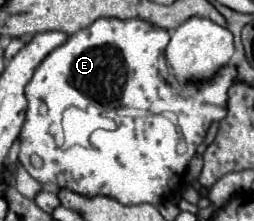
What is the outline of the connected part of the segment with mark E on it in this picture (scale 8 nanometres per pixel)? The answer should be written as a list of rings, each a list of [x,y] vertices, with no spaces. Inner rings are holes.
[[[98,19],[54,49],[38,65],[34,77],[26,85],[28,111],[20,133],[22,145],[18,155],[26,171],[40,183],[54,183],[80,195],[106,195],[124,205],[160,205],[178,187],[188,161],[204,141],[210,123],[220,121],[226,115],[226,91],[236,79],[236,67],[224,67],[210,81],[198,83],[196,89],[182,87],[178,82],[176,86],[167,83],[173,81],[174,73],[168,63],[167,70],[162,65],[166,45],[168,31],[148,21]],[[32,155],[42,159],[42,167],[30,163]]]

